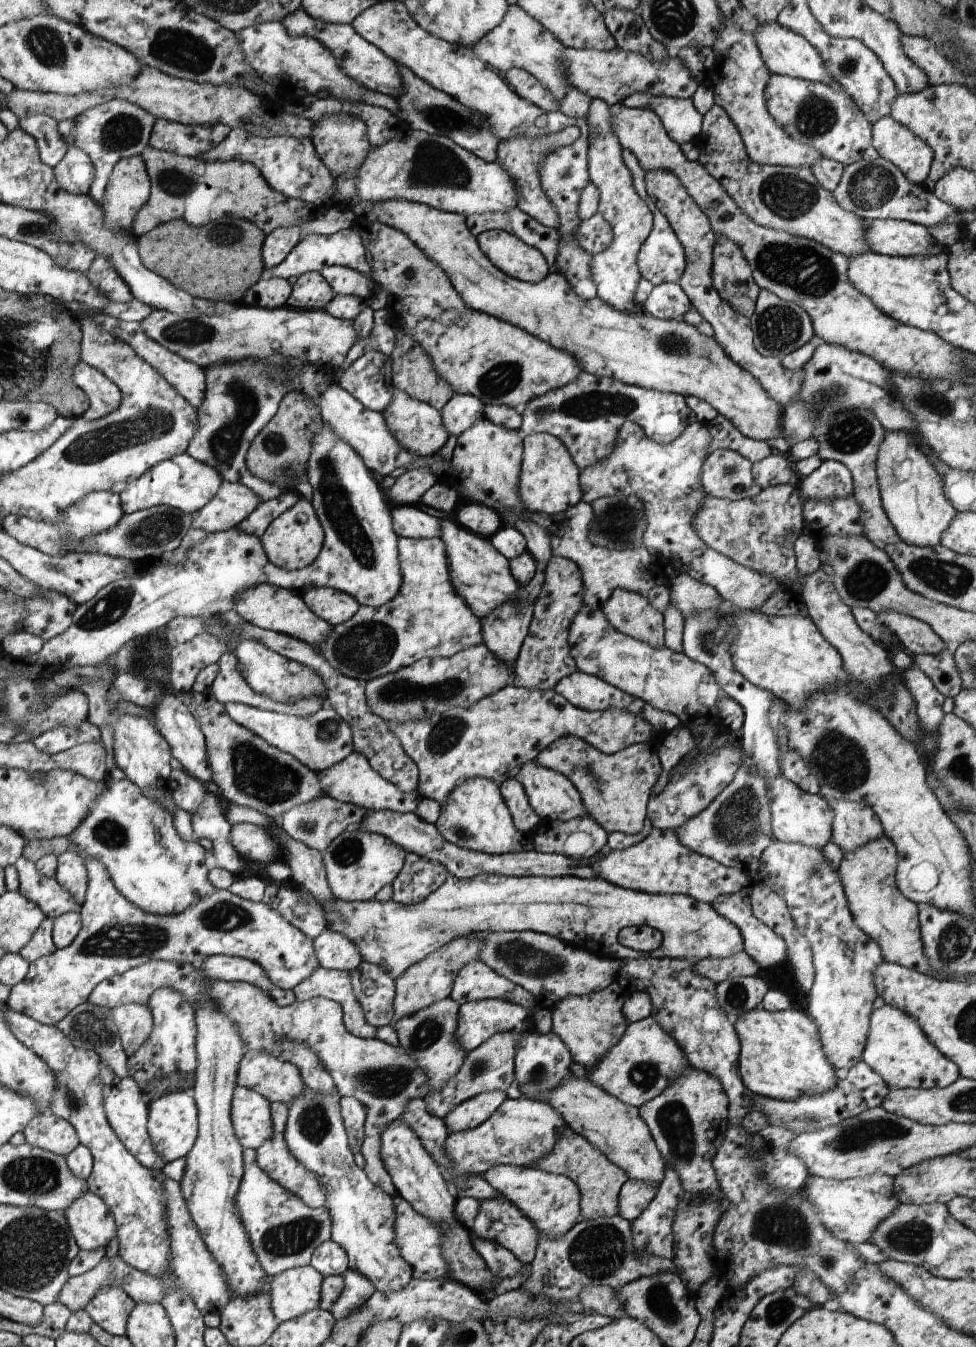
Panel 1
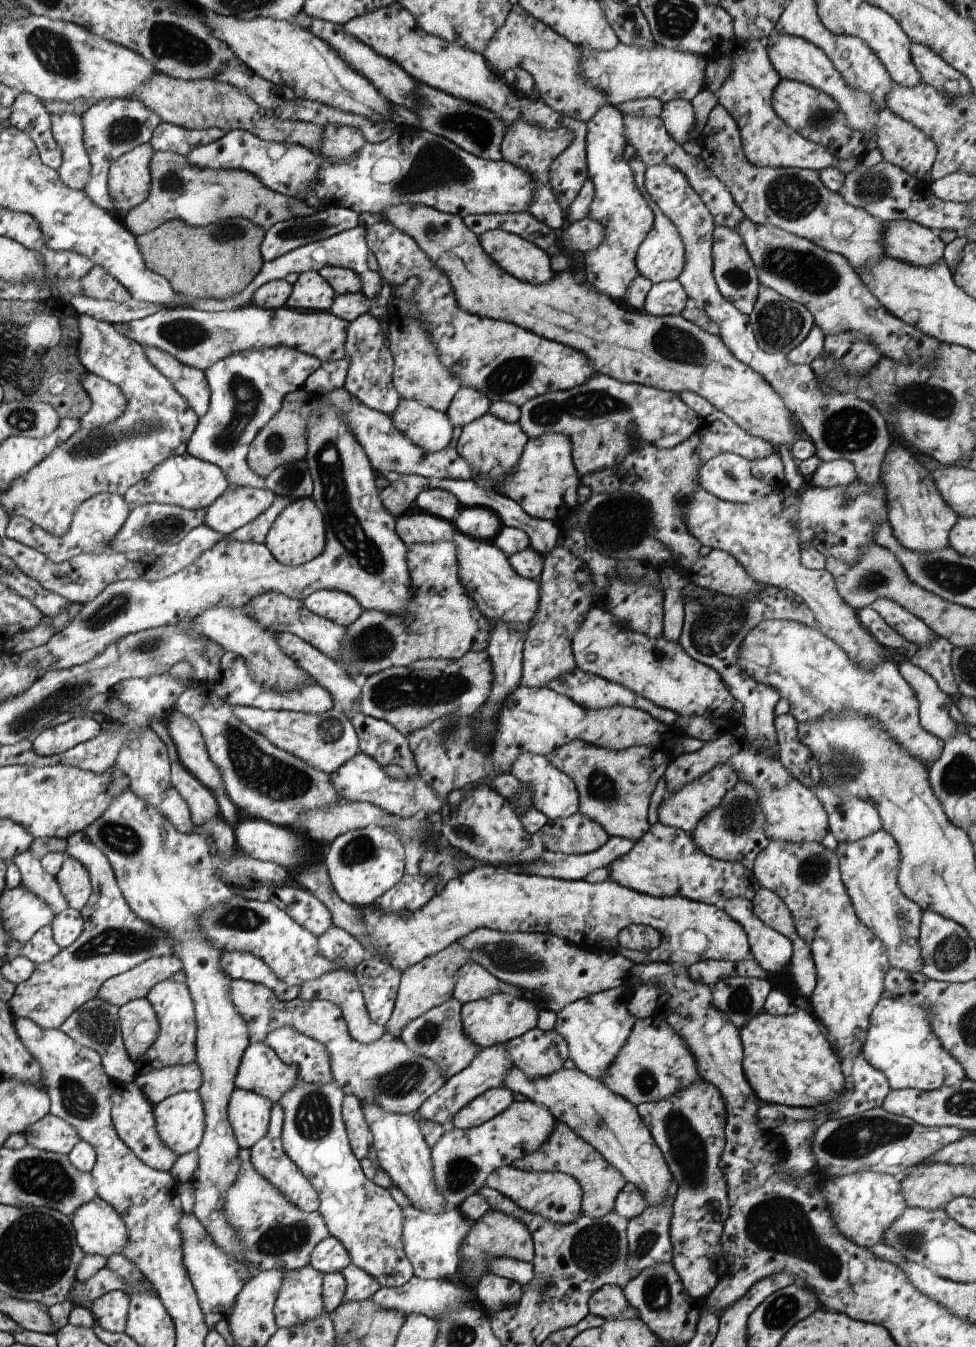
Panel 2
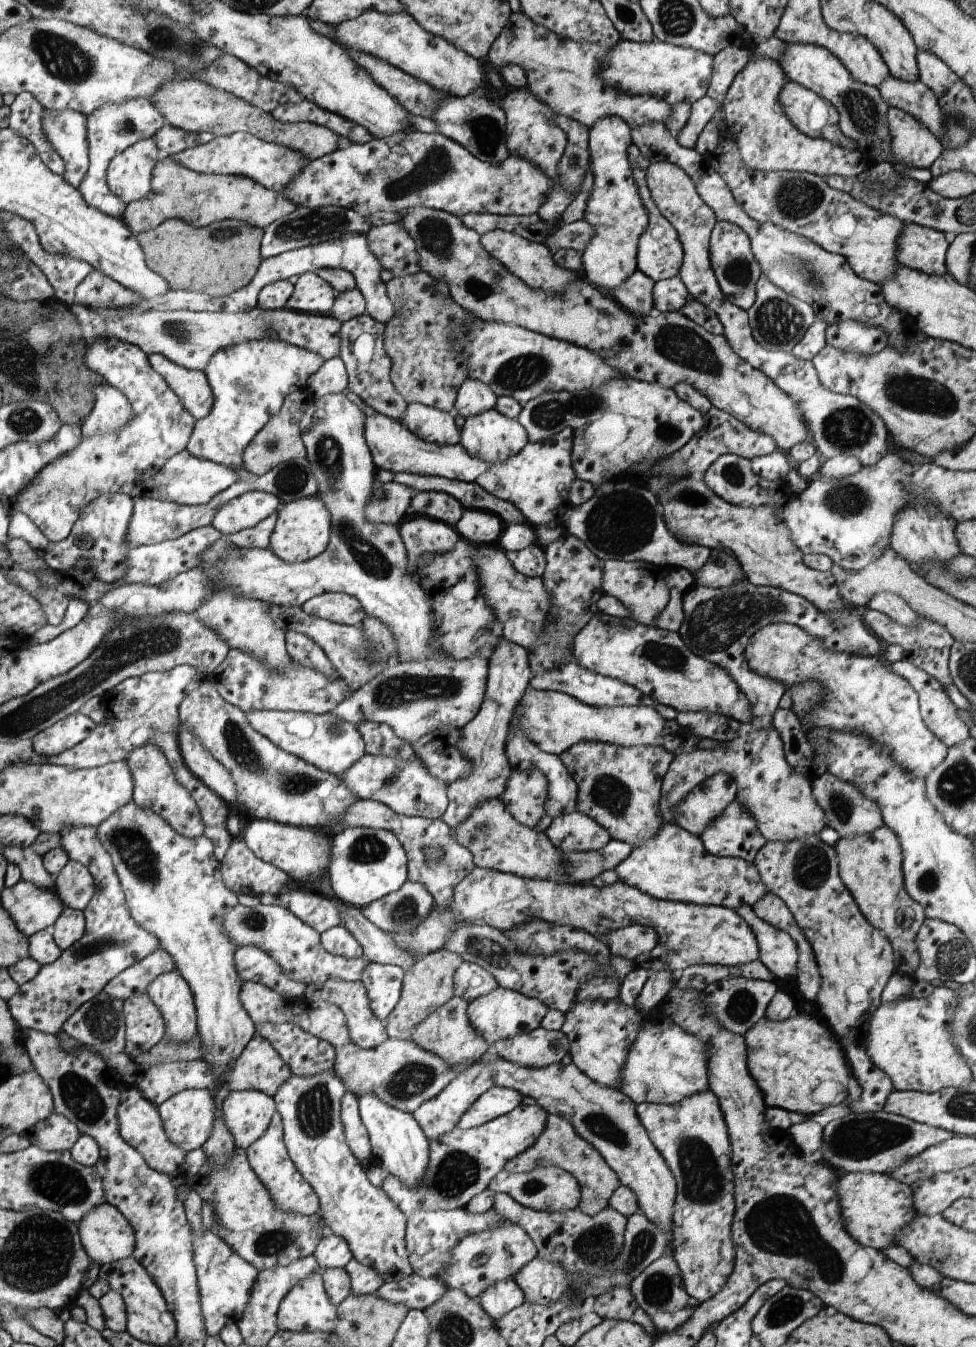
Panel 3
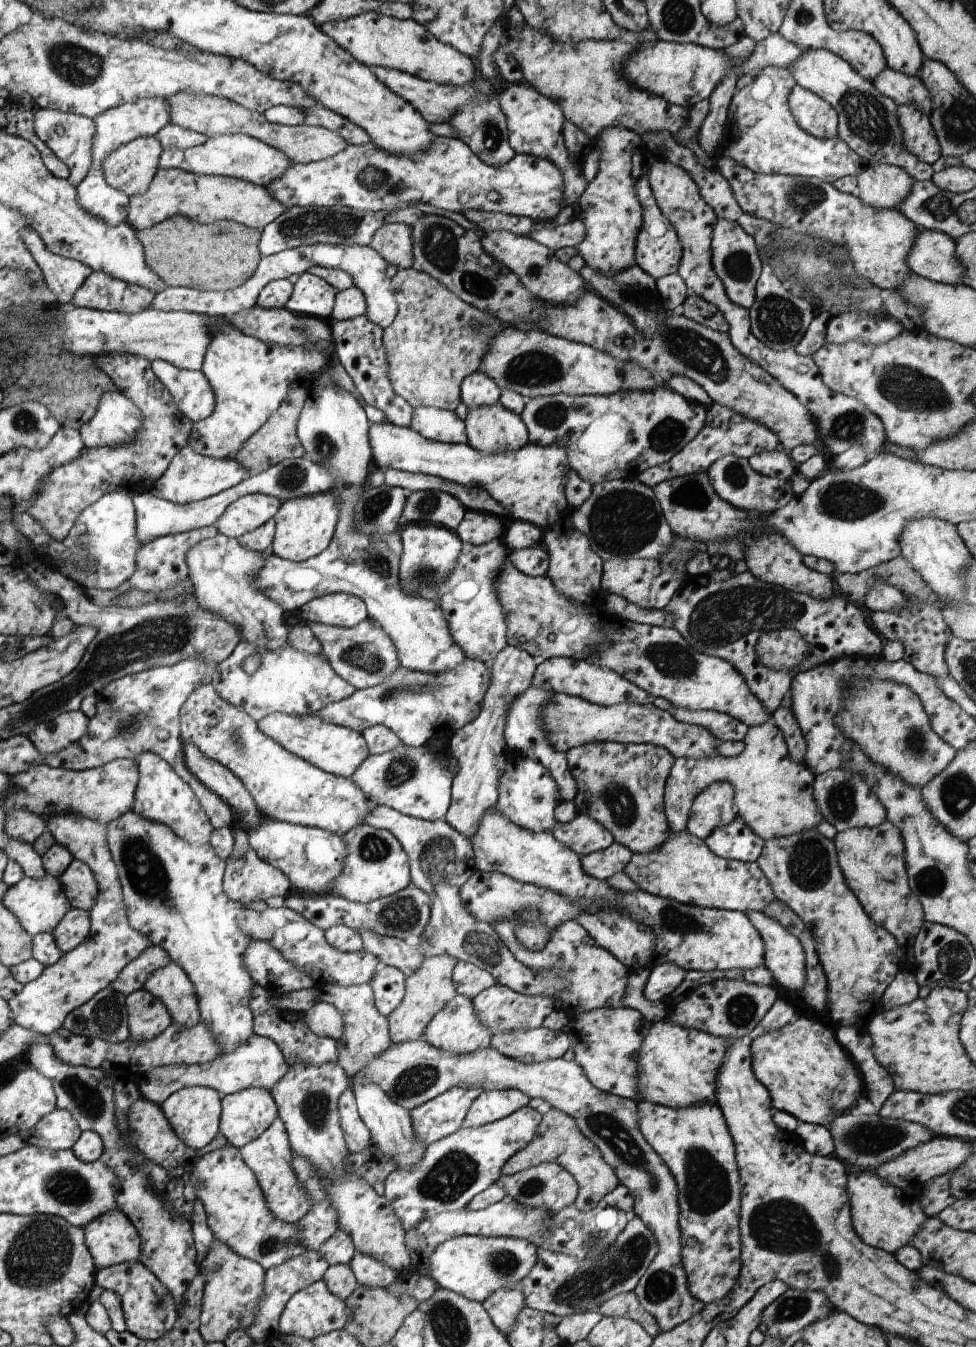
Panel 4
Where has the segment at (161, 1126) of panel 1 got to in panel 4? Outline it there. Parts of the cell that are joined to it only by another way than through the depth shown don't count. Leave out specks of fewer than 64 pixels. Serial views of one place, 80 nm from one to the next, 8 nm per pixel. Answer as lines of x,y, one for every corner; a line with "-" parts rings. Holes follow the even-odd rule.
183,1087
168,1096
159,1107
176,1137
195,1151
203,1149
219,1134
221,1098
216,1090
207,1087

